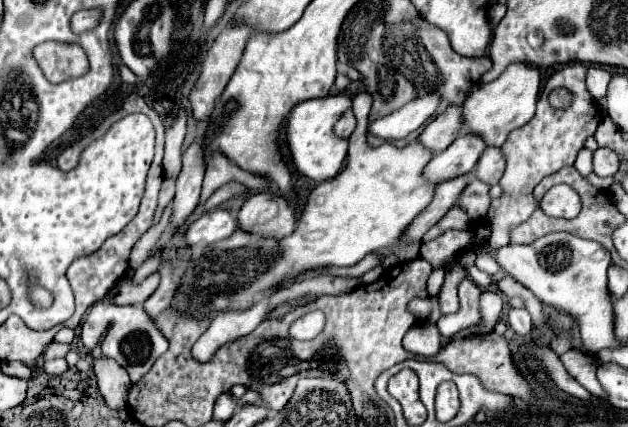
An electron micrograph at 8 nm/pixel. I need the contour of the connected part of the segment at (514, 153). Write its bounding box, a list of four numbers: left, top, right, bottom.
[487,63,603,249]

